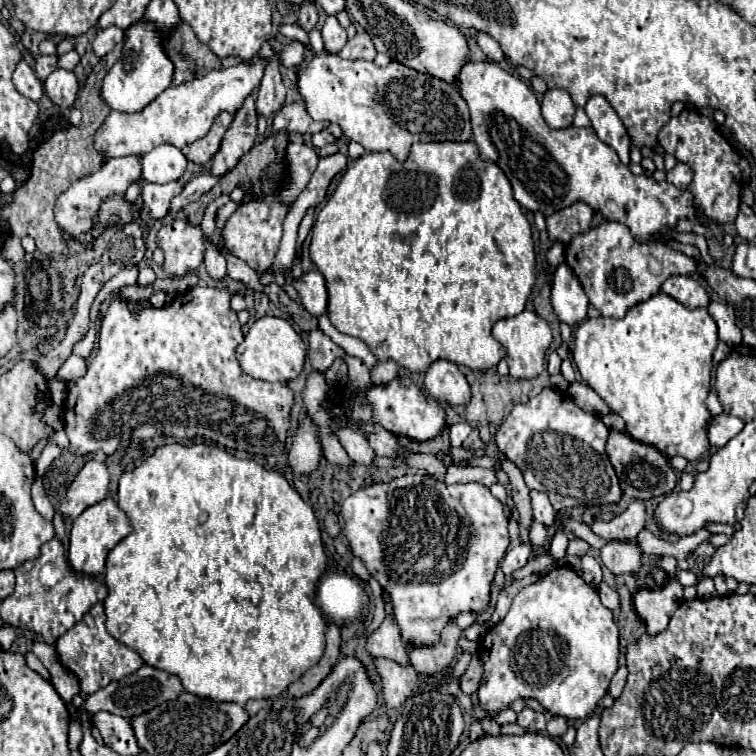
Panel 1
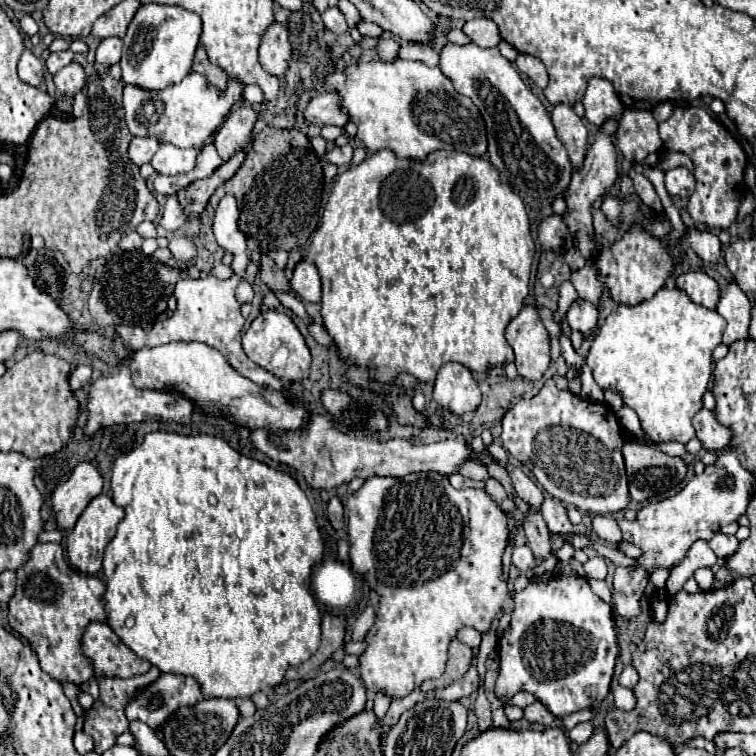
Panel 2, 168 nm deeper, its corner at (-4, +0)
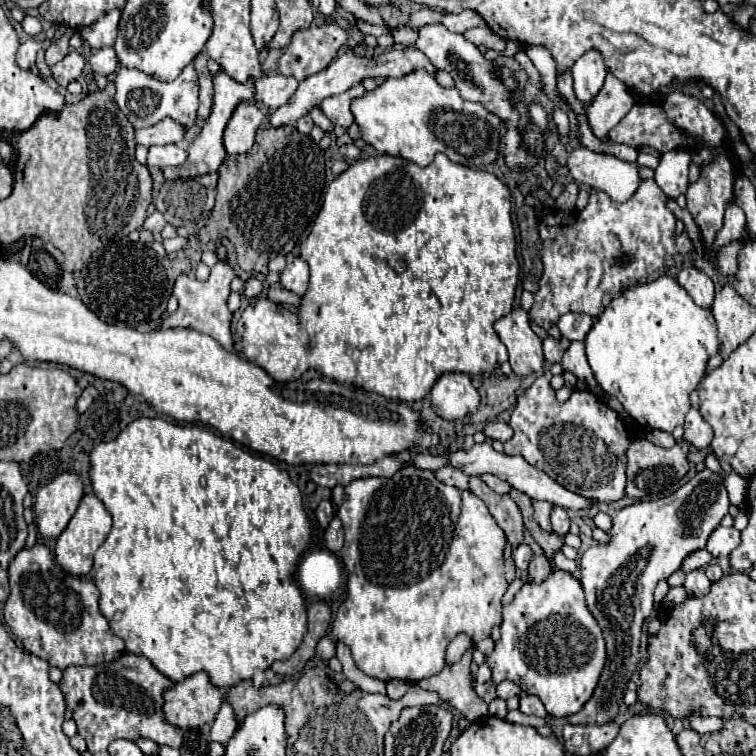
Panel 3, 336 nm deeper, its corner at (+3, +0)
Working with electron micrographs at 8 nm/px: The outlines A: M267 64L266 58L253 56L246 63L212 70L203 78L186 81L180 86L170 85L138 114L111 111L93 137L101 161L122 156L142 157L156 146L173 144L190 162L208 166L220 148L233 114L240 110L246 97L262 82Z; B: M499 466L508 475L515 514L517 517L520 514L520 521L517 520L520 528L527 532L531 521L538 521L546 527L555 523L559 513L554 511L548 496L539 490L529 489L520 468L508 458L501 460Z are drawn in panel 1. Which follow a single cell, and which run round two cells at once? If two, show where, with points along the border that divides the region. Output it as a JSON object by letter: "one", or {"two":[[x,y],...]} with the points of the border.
{"A":{"two":[[232,115],[223,110],[202,137],[185,143],[180,148]]},"B":{"two":[[531,489],[528,495],[533,520]]}}

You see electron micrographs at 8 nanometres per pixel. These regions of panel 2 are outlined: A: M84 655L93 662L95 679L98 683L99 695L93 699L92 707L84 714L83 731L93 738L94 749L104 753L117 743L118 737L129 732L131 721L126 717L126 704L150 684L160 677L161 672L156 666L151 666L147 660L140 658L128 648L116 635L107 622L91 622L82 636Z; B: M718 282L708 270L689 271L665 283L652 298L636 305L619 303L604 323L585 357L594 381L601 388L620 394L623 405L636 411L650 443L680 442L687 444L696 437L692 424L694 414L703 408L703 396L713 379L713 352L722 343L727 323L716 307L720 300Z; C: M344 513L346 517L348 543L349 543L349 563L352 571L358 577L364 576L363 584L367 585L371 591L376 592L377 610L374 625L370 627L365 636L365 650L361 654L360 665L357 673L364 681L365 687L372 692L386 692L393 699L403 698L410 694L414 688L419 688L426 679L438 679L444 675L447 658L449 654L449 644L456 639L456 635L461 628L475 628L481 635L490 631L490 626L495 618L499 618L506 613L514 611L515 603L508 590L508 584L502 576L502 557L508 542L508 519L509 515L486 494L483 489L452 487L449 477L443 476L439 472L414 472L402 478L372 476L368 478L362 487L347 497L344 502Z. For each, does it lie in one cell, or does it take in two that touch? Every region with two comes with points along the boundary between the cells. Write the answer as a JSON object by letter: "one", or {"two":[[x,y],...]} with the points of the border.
{"A":{"two":[[151,667],[143,673],[125,678],[109,675],[95,677]]},"B":{"two":[[674,280],[673,282],[696,303],[715,309]]},"C":"one"}

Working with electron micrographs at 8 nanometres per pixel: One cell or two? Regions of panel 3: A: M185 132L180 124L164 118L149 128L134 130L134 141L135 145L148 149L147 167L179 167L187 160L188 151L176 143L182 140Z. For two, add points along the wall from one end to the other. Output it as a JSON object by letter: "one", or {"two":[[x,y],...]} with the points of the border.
{"A":{"two":[[175,143],[150,145],[147,148]]}}

